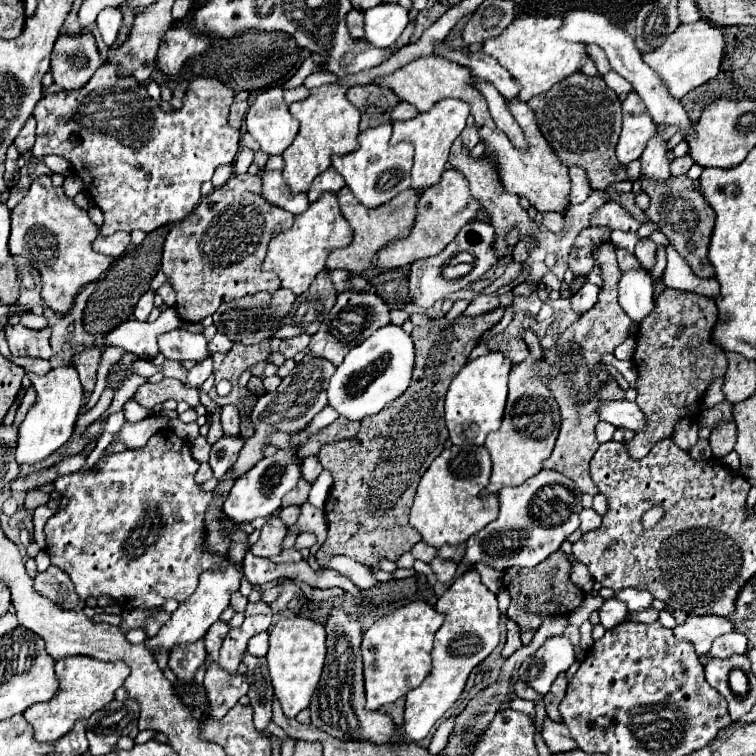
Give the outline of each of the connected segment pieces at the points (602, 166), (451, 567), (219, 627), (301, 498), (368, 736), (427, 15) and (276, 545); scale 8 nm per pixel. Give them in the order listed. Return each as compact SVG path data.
M574 72L552 86L548 92L528 100L528 106L536 112L538 128L556 156L566 166L584 168L594 190L606 190L610 184L628 178L626 168L616 160L614 154L622 126L620 100L618 94L608 88L600 76Z
M434 558L434 560L430 562L430 568L432 568L432 572L436 574L436 580L438 580L438 582L450 582L450 580L454 578L454 574L456 574L458 564L452 562L452 560Z
M222 620L214 622L214 624L208 628L208 632L206 632L206 636L204 636L204 644L206 644L206 650L208 650L208 654L212 656L212 660L218 660L220 644L222 644L222 640L224 640L224 636L226 636L228 632L230 632L230 626L228 626L228 622L222 622Z
M300 478L298 484L296 484L296 488L292 488L292 490L284 496L282 508L286 508L286 506L302 506L302 504L308 500L308 492L310 492L308 482Z
M332 610L326 622L326 664L322 670L320 684L310 704L312 724L326 734L340 740L372 740L376 744L382 742L402 742L394 734L394 722L382 714L380 710L368 712L364 708L364 680L362 680L362 656L360 656L360 622L348 618L342 610Z
M436 2L432 8L418 12L418 16L416 16L416 20L414 20L414 32L412 32L412 36L410 36L410 42L416 42L416 40L422 36L422 32L428 30L446 10L448 10L448 8L446 8L444 4L438 4L438 2Z
M268 518L268 522L262 526L260 530L260 538L258 542L252 546L252 552L256 556L262 556L262 558L272 558L276 554L280 554L282 550L282 540L286 536L286 524L282 524L280 518Z

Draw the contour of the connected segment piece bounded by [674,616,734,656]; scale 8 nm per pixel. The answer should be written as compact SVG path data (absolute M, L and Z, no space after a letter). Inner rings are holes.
M688 616L684 624L674 628L674 636L678 640L686 640L694 644L696 654L708 654L712 642L734 630L734 622L724 616Z

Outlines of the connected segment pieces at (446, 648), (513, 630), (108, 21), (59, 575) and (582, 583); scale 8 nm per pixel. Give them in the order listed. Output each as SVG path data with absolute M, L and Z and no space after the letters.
M468 570L458 576L454 584L438 598L436 610L442 612L446 618L434 638L432 672L418 688L406 694L404 736L416 744L420 744L430 734L436 720L442 718L442 714L460 698L472 668L478 666L484 658L488 658L500 642L500 610L496 594L492 594L480 582L476 570Z
M508 618L506 620L506 644L504 644L504 650L502 650L502 656L510 656L516 648L520 648L522 642L520 642L520 632L518 632L518 626Z
M104 8L104 12L100 12L100 16L96 20L96 26L98 26L98 32L102 34L104 42L108 46L112 46L116 36L118 36L118 30L122 26L120 8Z
M50 566L46 572L36 574L34 590L40 596L50 598L56 604L60 604L64 610L80 612L84 608L84 602L80 602L80 598L76 596L76 592L72 588L70 576L64 570L56 568L56 566Z
M572 562L570 580L572 580L572 584L576 584L576 586L578 586L580 590L584 590L584 592L590 592L590 590L592 590L592 584L594 584L588 568L586 568L582 562Z

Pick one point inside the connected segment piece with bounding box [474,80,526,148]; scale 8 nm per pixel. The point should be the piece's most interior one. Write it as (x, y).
(496, 103)

